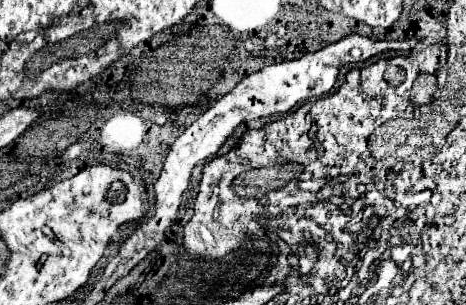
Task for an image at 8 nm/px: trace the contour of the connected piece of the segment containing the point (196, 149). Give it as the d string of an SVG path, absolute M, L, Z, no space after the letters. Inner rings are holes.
M350 34L314 54L306 54L298 60L290 60L290 62L280 62L280 64L270 64L264 66L262 70L246 76L244 80L240 80L232 92L228 92L226 96L222 96L210 110L206 110L192 126L186 128L186 132L172 144L162 174L154 184L154 192L156 192L156 212L152 218L148 218L142 226L138 226L134 230L134 234L120 246L120 252L114 260L110 260L110 264L106 266L106 272L110 276L110 270L114 270L114 280L126 276L136 264L140 264L140 260L144 260L150 252L154 252L160 242L164 240L164 232L170 228L170 224L176 220L178 214L178 206L180 206L180 198L190 182L190 172L192 168L210 158L212 154L218 152L218 148L224 144L224 140L234 132L234 128L240 122L246 120L254 120L254 118L264 118L264 116L272 116L272 114L286 114L290 112L300 100L310 100L310 98L318 98L322 94L326 94L336 78L342 66L346 64L354 64L354 62L366 62L370 56L376 56L380 52L386 52L386 44L380 40L372 40L366 36L358 36L358 34Z

